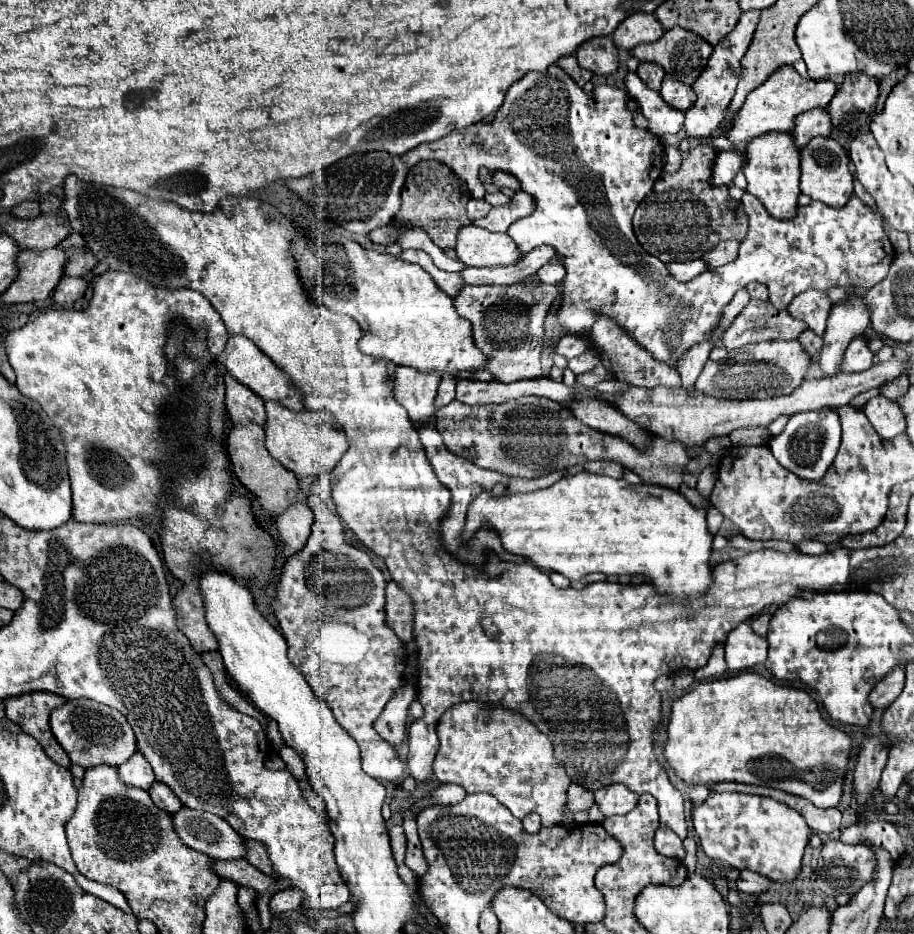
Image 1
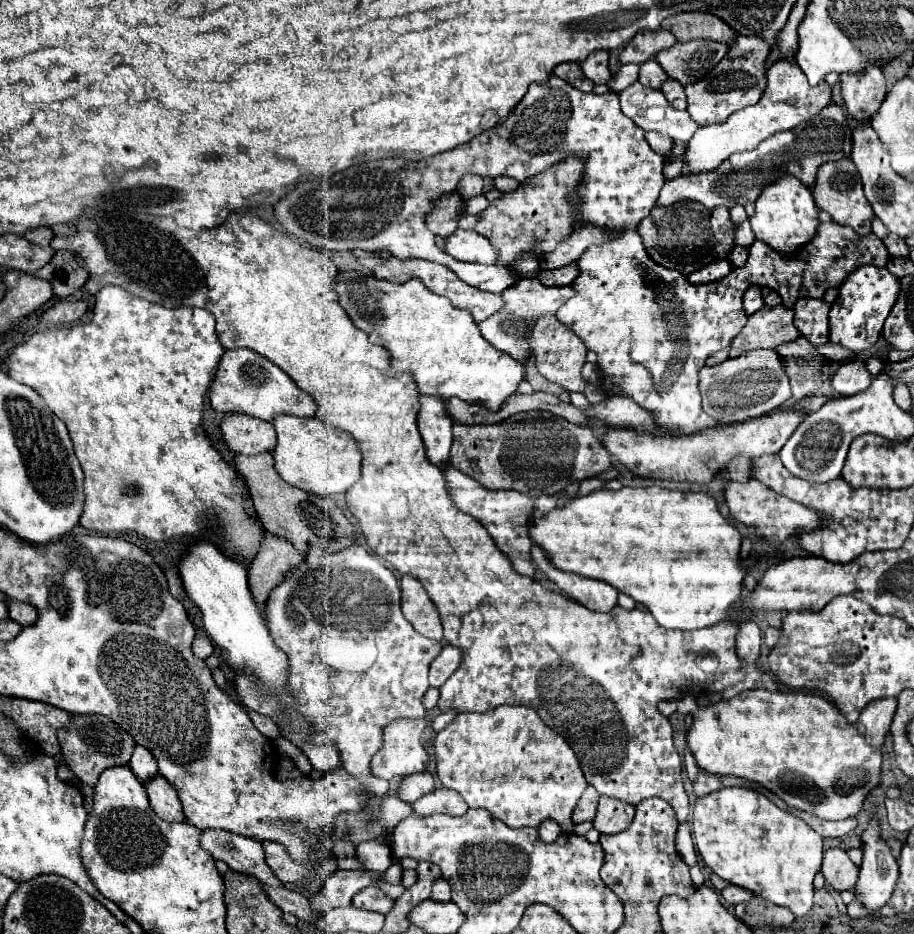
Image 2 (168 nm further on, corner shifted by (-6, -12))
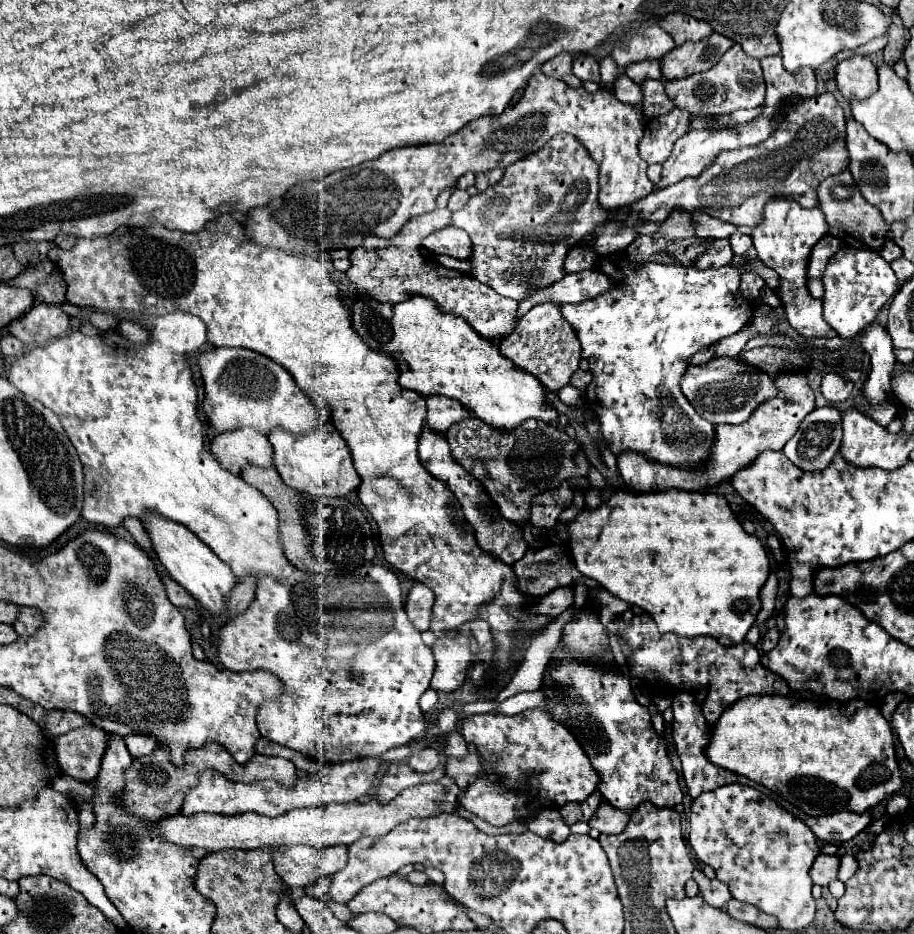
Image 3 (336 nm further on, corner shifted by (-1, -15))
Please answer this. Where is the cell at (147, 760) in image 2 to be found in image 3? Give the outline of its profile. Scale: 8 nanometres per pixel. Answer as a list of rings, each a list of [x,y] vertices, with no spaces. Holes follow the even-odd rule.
[[[127,735],[125,737],[125,745],[131,753],[133,759],[139,759],[143,755],[151,755],[157,749],[157,743],[153,737],[145,737],[145,735]]]

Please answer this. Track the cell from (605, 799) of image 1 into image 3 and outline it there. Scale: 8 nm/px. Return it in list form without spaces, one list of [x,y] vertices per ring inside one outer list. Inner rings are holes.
[[[603,801],[595,811],[593,819],[589,821],[589,827],[597,829],[599,833],[621,833],[627,823],[629,823],[629,813],[619,811],[611,807],[607,801]]]

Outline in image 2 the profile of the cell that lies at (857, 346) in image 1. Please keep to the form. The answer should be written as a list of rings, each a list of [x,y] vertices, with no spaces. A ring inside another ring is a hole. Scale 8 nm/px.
[[[850,360],[840,364],[838,372],[832,378],[832,386],[842,396],[852,396],[856,392],[862,392],[870,386],[872,376],[868,374],[862,360]]]

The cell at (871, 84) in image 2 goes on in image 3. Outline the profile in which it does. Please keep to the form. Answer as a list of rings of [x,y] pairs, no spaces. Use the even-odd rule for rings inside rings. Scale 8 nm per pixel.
[[[851,57],[847,61],[841,61],[835,69],[837,75],[837,89],[839,93],[851,101],[851,99],[869,99],[871,93],[877,91],[877,67],[869,57]]]

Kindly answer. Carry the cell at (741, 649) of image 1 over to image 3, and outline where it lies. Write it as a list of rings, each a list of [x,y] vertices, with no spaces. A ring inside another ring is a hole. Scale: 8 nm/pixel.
[[[669,489],[669,491],[659,491],[659,493],[651,493],[651,495],[635,495],[635,491],[615,491],[607,503],[599,505],[597,509],[583,509],[573,521],[569,523],[557,523],[557,529],[553,529],[549,533],[551,543],[567,543],[567,551],[571,551],[571,561],[575,563],[577,571],[581,571],[585,577],[597,581],[603,589],[607,589],[611,595],[641,607],[643,611],[647,611],[661,633],[677,633],[681,637],[699,637],[699,635],[709,635],[713,639],[717,639],[723,645],[739,645],[743,643],[747,631],[751,629],[761,603],[759,603],[759,589],[763,587],[767,575],[769,575],[769,555],[763,549],[761,541],[755,535],[745,533],[745,529],[741,527],[739,517],[731,511],[729,503],[709,491],[681,491],[681,489]]]

